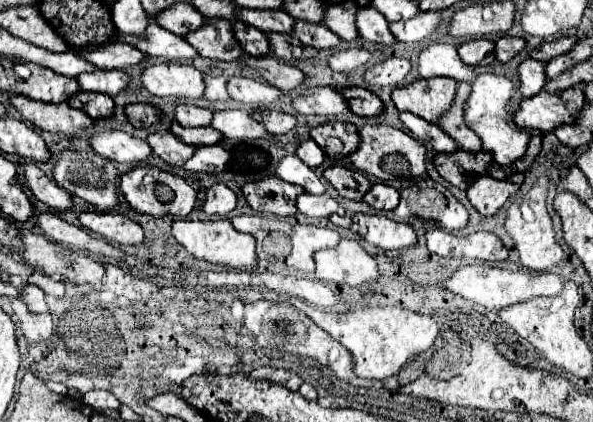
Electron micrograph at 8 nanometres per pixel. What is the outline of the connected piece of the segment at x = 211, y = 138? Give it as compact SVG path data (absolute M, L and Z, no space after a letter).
M173 121L169 125L169 131L173 131L173 135L177 139L181 139L187 145L215 145L221 141L219 131L211 129L211 127L181 127L177 121Z

